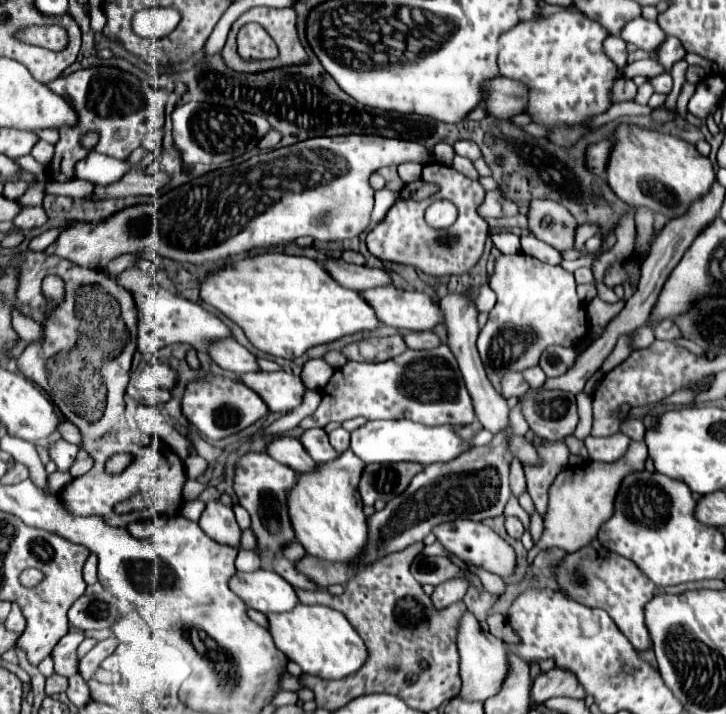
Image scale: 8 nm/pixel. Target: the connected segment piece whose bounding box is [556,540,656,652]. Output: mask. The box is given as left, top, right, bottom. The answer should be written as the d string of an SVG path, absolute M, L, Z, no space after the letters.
M594 540L592 544L564 558L564 562L556 568L556 580L562 592L572 600L606 610L638 652L650 648L650 636L644 626L644 606L652 600L656 586L654 582L648 582L644 574L640 574L632 560L608 552L598 540Z

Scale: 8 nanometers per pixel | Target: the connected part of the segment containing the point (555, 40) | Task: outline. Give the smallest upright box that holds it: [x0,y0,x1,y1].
[498,12,616,146]

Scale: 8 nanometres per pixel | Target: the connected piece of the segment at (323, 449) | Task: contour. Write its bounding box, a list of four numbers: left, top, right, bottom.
[300,428,338,462]

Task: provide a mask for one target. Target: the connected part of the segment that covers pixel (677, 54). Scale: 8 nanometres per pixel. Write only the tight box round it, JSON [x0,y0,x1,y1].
[654,36,686,72]

